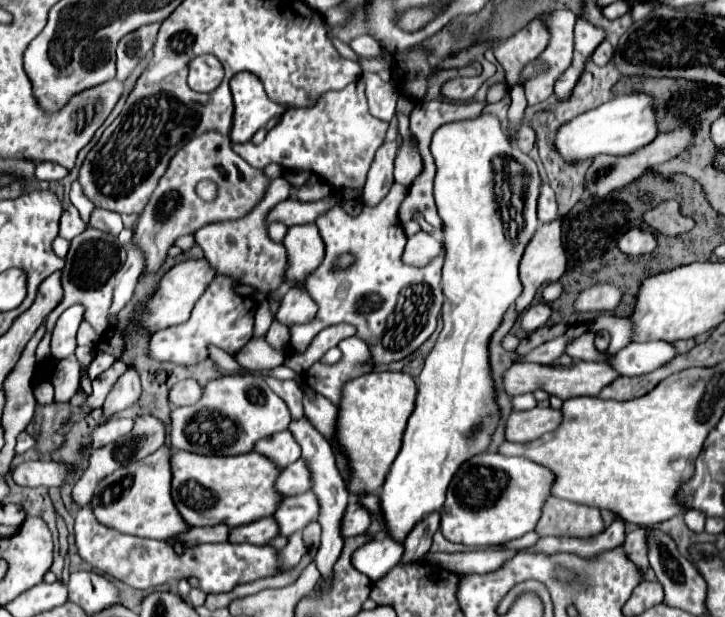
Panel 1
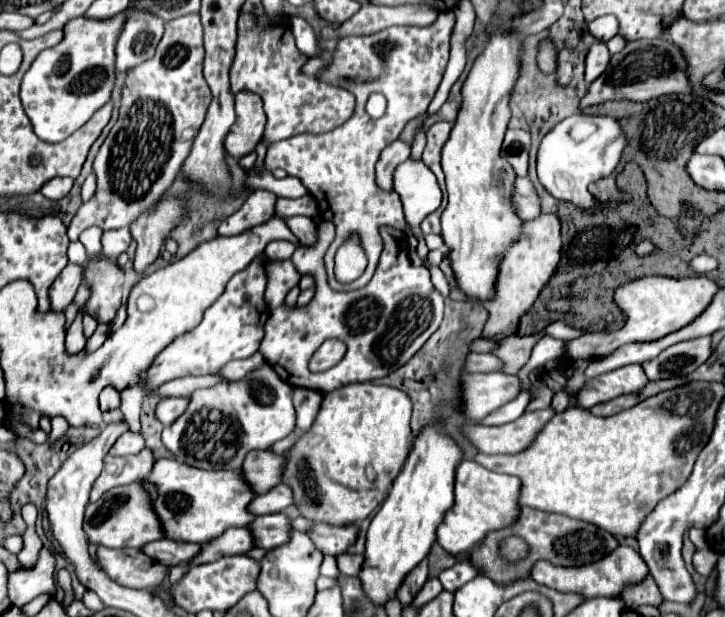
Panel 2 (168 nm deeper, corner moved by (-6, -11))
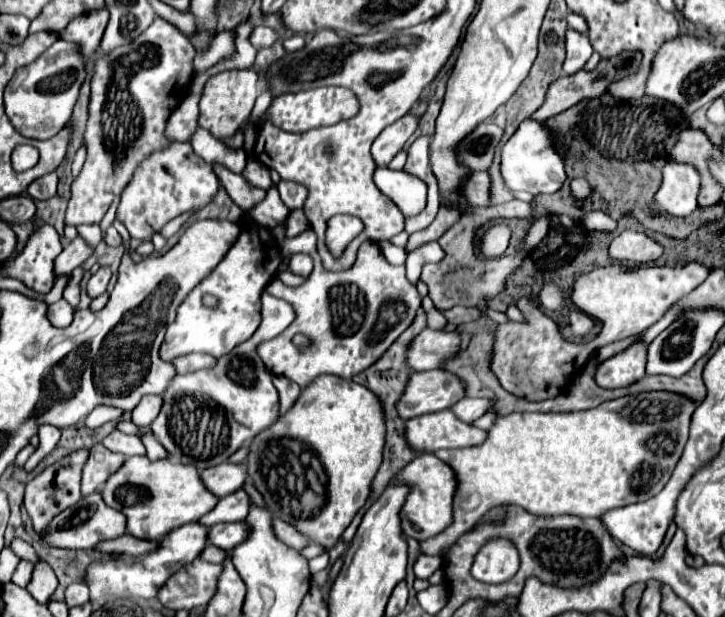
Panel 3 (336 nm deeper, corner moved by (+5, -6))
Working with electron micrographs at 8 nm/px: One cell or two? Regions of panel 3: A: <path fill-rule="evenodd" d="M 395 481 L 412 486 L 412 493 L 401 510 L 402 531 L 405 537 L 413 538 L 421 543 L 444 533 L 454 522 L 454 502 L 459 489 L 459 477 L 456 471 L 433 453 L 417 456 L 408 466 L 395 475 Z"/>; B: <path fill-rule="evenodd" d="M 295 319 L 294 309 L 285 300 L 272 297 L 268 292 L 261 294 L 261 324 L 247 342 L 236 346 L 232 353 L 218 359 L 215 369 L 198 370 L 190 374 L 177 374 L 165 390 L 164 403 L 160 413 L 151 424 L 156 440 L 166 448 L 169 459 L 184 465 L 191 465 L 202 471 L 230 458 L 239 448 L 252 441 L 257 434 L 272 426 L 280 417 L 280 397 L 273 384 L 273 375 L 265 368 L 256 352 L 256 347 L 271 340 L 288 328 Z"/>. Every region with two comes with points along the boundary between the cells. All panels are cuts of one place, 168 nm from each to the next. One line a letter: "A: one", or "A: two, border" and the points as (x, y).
A: one
B: one

